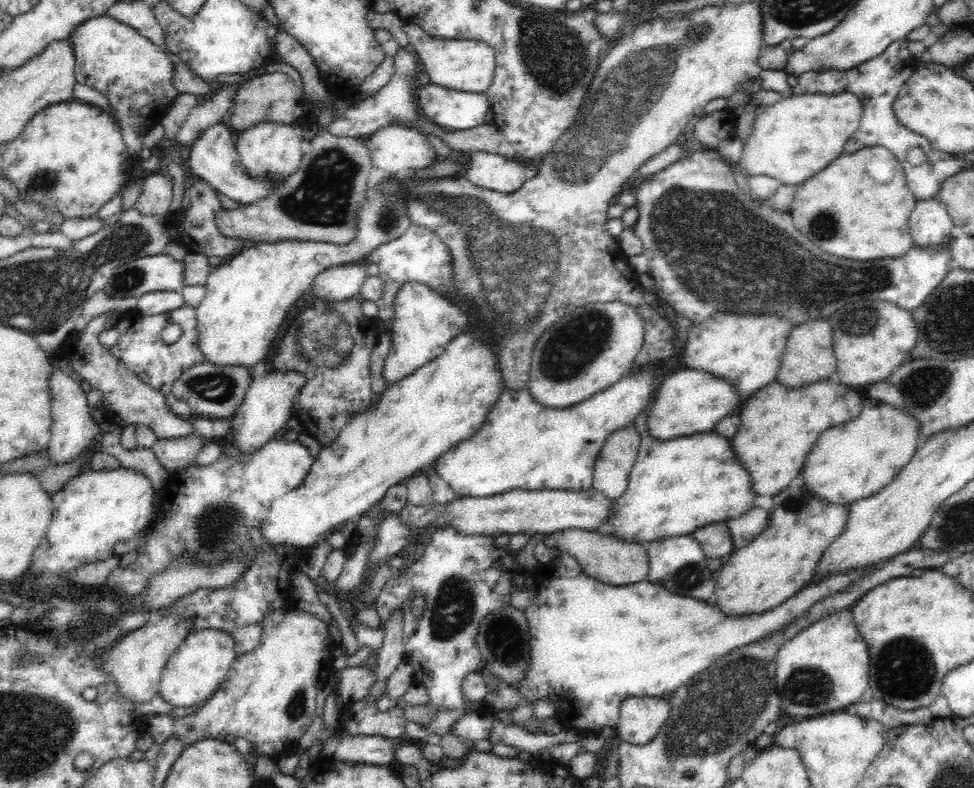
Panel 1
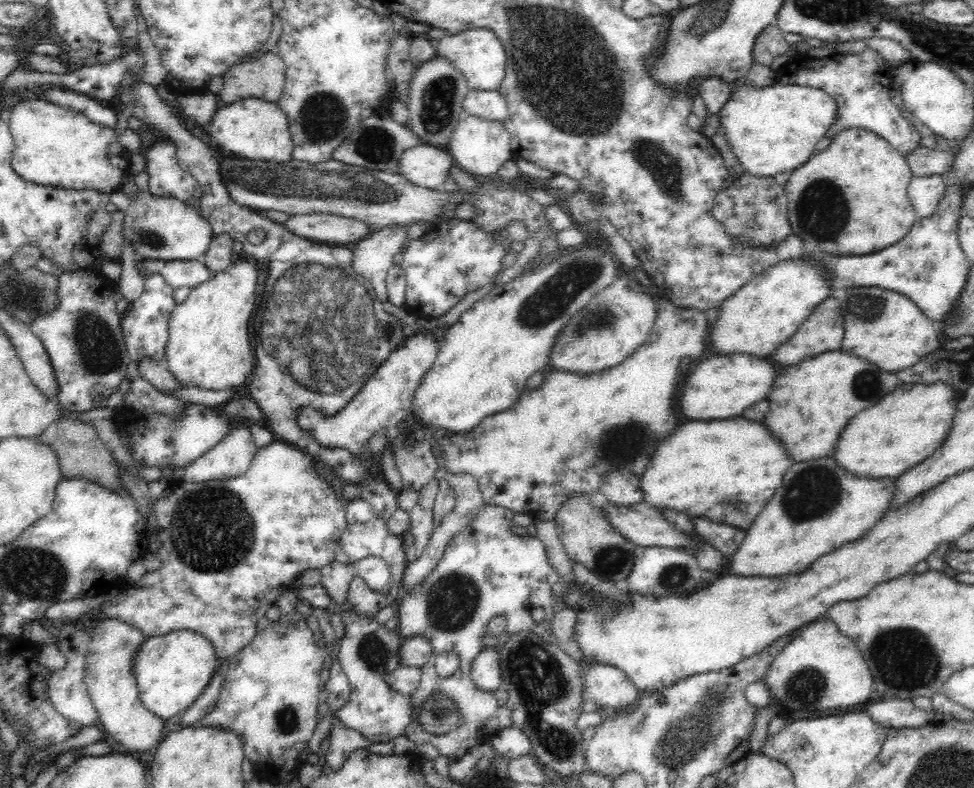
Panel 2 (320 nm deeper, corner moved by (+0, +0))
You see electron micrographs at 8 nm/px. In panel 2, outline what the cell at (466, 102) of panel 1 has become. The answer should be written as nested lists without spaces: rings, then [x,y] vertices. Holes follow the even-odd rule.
[[[472,90],[463,100],[464,114],[504,122],[509,115],[508,103],[499,90]]]

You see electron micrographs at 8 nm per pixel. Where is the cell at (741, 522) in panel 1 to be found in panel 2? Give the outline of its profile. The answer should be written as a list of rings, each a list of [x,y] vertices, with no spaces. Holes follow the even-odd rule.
[[[690,516],[690,521],[696,529],[698,536],[706,539],[710,545],[718,549],[725,558],[730,558],[736,550],[743,544],[746,531],[726,523],[706,520],[706,518],[694,518]]]

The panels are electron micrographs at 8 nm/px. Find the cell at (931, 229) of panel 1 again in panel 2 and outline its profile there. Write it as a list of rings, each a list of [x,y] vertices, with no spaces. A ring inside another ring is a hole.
[[[943,174],[913,175],[908,185],[908,196],[917,218],[932,214],[947,191]]]

